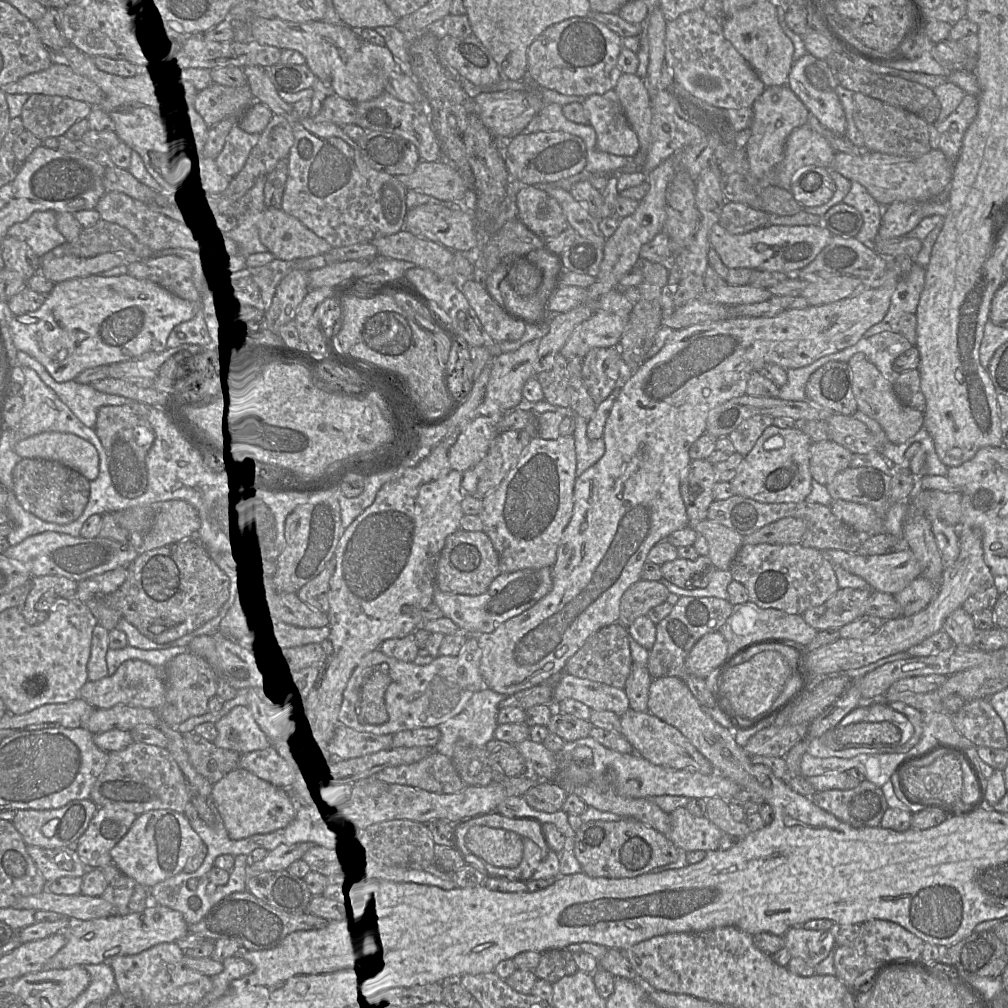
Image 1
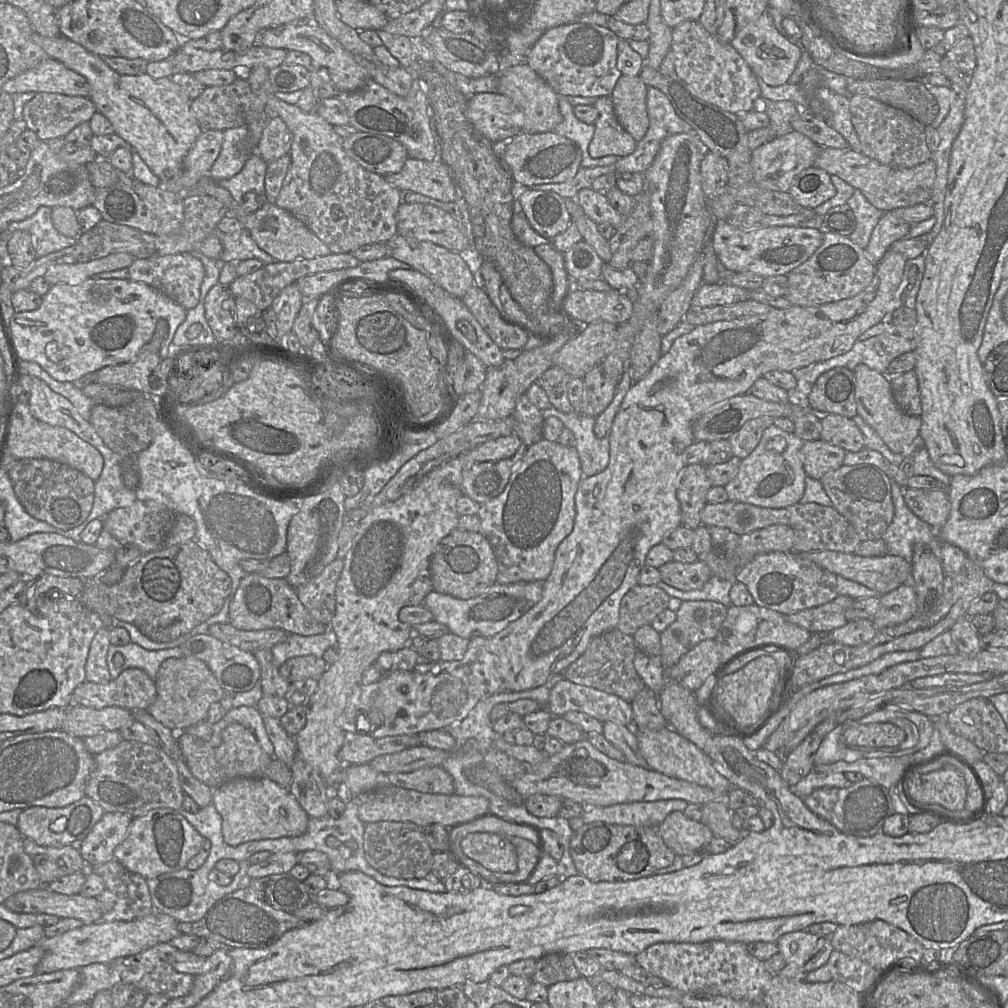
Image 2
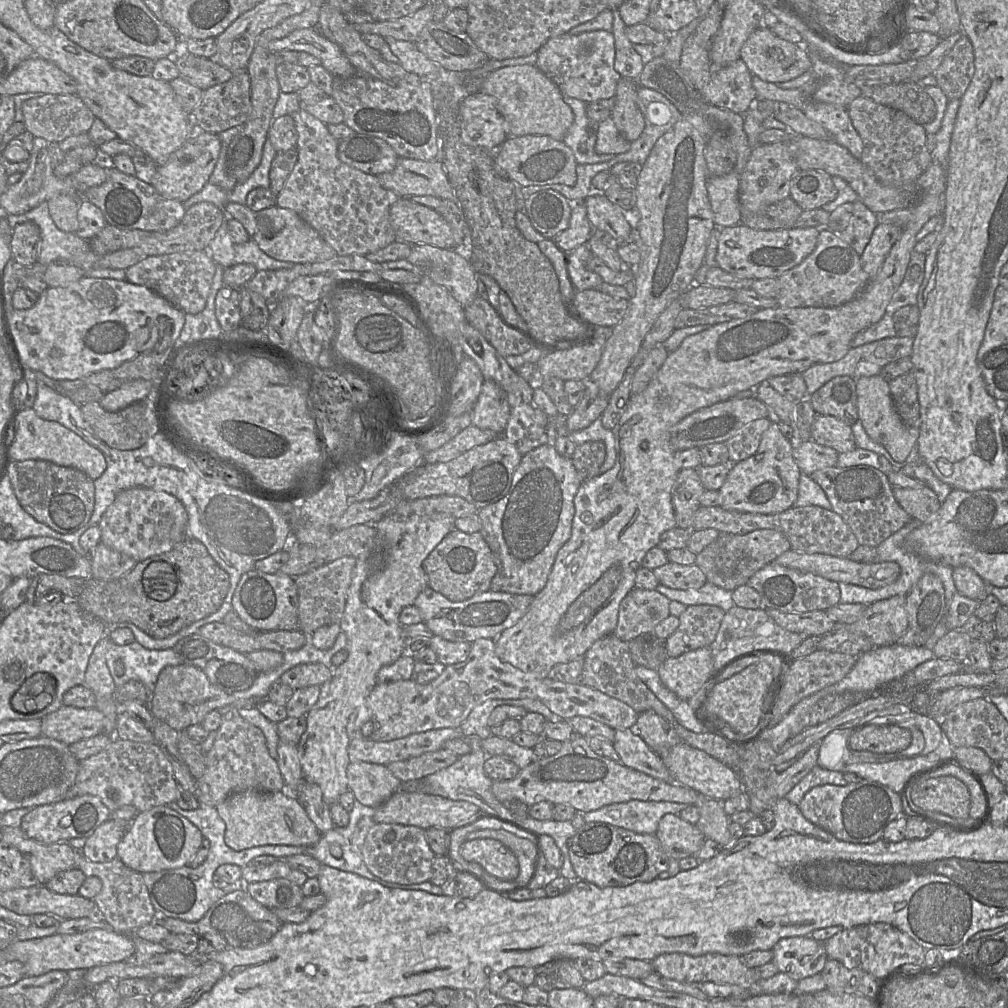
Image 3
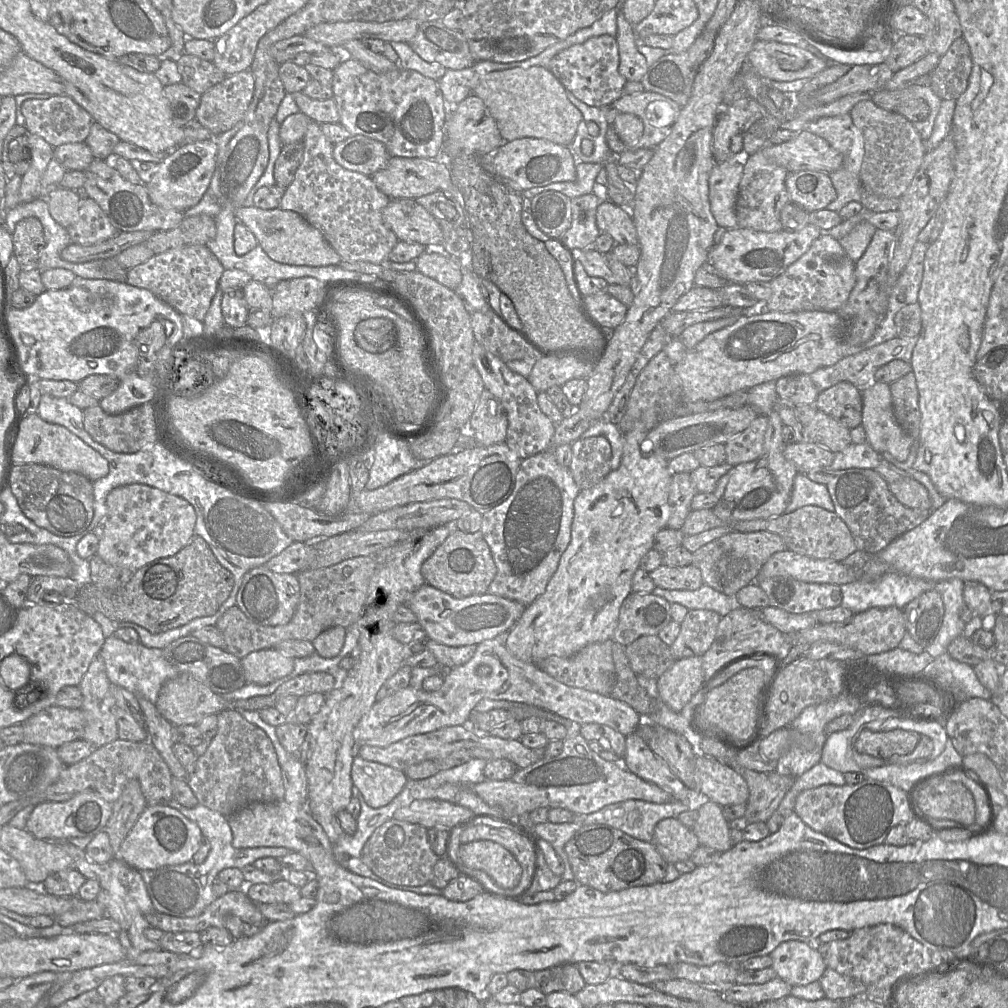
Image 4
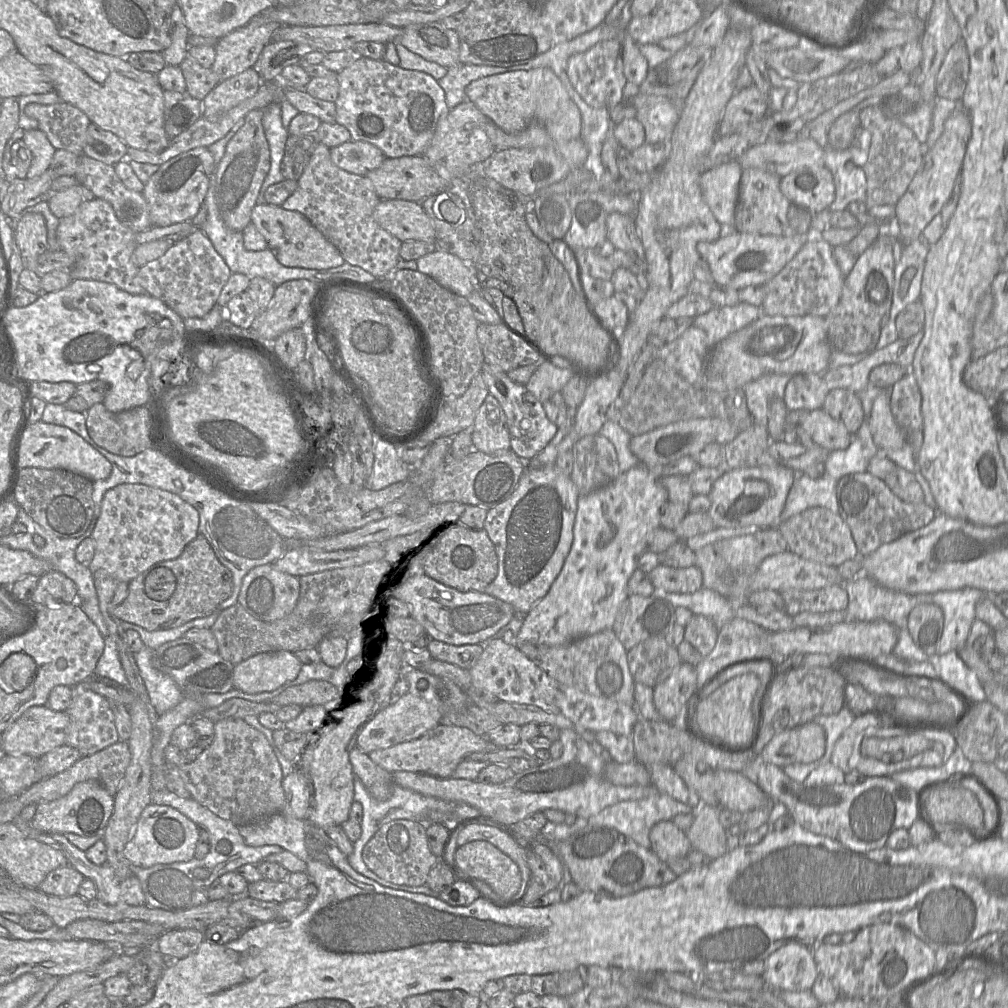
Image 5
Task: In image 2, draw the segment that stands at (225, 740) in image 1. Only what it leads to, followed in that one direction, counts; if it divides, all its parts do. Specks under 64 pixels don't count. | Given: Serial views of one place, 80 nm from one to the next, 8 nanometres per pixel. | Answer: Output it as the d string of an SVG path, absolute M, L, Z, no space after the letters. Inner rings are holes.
M240 706L233 708L225 713L221 720L212 725L212 736L208 741L209 745L214 749L217 748L222 739L222 732L224 729L232 724L239 723L244 727L250 729L256 736L263 751L269 756L274 756L274 747L270 741L263 721L263 715L253 706Z

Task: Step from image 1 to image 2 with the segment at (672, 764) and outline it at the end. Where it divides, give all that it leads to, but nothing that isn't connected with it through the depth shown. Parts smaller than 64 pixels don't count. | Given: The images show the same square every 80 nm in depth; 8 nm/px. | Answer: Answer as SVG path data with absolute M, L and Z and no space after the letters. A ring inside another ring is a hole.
M671 727L659 730L636 731L639 749L652 770L666 776L696 783L709 788L718 797L722 797L731 790L731 783L714 767L712 760L694 743L681 736Z

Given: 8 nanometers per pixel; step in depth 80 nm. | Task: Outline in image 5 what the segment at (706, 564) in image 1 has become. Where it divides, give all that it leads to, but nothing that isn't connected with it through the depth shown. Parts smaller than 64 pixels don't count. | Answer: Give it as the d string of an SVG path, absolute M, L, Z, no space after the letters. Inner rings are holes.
M657 565L648 576L655 588L672 593L694 593L703 587L702 571L696 565L675 568Z

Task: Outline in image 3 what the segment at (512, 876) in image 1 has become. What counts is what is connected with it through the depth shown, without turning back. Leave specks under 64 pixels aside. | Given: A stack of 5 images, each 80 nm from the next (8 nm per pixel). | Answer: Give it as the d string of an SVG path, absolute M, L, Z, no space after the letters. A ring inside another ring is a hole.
M478 830L466 836L466 841L475 839L494 839L507 846L517 858L519 864L519 875L512 881L502 881L481 868L477 869L477 873L483 877L483 881L489 887L502 894L512 890L525 889L532 878L534 868L535 849L533 843L525 838L515 836L503 830Z

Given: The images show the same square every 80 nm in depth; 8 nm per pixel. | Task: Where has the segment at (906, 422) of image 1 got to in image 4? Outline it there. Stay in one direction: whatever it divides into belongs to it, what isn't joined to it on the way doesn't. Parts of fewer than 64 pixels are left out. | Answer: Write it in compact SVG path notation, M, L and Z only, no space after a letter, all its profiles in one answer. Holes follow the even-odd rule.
M874 381L862 392L862 426L867 435L867 442L879 454L889 452L899 461L905 461L914 443L913 437L898 423L892 405L890 385Z

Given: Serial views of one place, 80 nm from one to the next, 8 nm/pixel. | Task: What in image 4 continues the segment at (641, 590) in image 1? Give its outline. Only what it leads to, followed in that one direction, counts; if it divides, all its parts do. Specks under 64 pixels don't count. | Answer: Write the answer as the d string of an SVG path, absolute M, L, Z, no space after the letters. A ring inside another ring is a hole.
M631 592L622 602L613 640L625 647L645 635L657 635L670 621L671 603L651 593Z

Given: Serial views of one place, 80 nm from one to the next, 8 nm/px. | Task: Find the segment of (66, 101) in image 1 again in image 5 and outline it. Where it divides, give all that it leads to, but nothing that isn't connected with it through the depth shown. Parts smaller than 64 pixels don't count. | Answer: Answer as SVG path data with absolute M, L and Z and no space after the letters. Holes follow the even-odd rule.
M61 101L49 105L29 103L24 112L38 122L38 129L46 134L56 150L83 154L87 128L91 121L80 109Z

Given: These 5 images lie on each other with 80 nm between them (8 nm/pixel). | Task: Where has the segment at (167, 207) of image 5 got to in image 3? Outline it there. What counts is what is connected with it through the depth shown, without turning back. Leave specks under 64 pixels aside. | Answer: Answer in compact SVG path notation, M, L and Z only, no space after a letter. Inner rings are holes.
M197 131L174 151L163 164L157 166L151 185L163 197L185 202L208 183L217 163L220 149L221 142L218 134Z

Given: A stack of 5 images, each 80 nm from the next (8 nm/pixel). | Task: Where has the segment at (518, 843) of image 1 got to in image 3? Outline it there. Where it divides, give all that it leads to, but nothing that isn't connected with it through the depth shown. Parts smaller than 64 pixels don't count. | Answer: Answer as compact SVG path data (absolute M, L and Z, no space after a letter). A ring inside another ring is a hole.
M484 838L466 841L460 847L460 854L468 863L480 866L502 881L512 881L519 875L517 858L498 840Z

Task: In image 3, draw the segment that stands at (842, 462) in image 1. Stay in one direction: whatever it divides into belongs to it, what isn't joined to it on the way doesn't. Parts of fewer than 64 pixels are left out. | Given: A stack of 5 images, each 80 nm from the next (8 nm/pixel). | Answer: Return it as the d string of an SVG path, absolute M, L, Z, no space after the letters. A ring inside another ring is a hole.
M812 439L796 442L792 453L801 472L809 476L817 470L836 466L839 455L835 449Z

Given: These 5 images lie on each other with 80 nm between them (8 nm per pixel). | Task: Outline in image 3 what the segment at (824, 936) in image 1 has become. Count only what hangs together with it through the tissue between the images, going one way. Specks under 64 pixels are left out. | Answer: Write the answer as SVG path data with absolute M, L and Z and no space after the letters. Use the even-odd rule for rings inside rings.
M811 936L782 938L772 951L772 962L779 971L797 982L820 973L828 959L824 942L819 942Z

